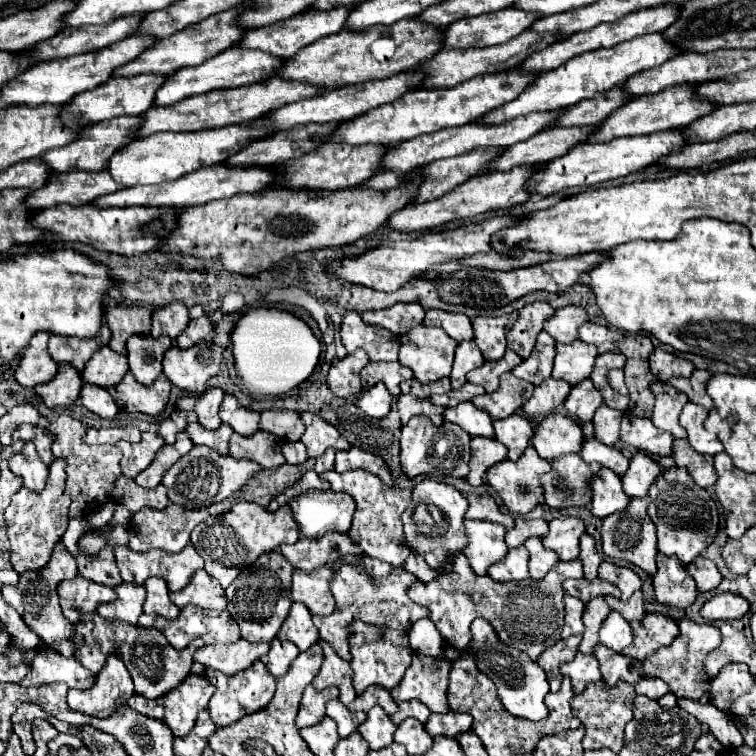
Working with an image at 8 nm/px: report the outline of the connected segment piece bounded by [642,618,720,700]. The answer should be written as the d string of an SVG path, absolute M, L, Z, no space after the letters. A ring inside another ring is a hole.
M688 618L678 620L678 628L680 628L680 634L676 636L676 640L670 646L660 648L658 652L646 656L642 660L642 668L644 668L646 676L664 680L668 684L670 692L678 698L690 698L690 700L706 698L708 690L710 690L710 678L706 676L706 670L704 670L704 658L708 652L718 648L720 630L710 624L696 624Z

